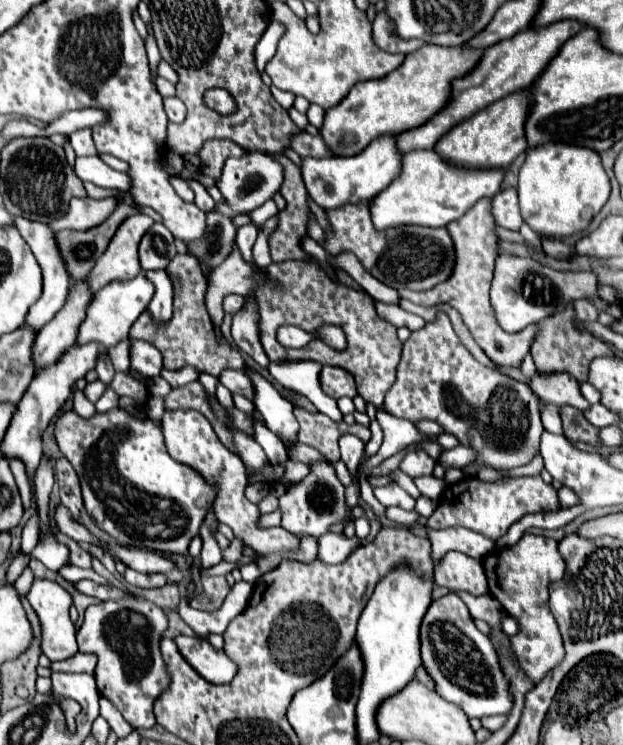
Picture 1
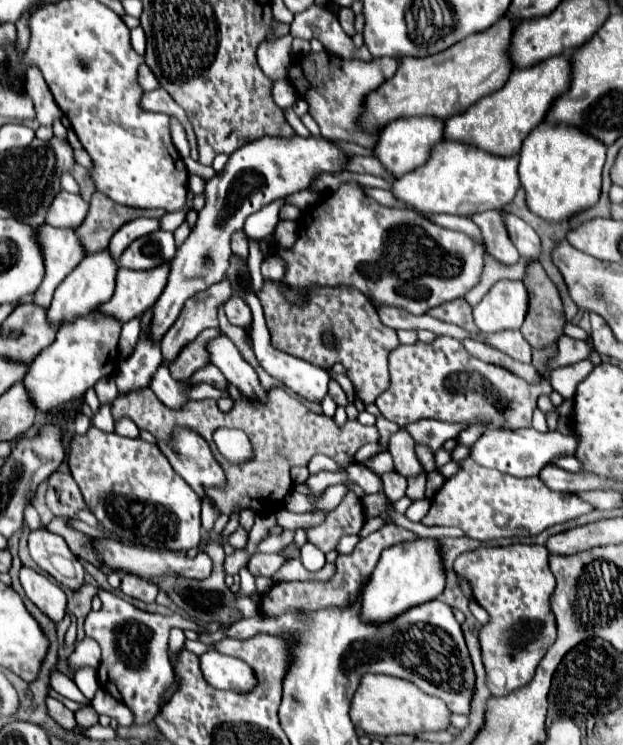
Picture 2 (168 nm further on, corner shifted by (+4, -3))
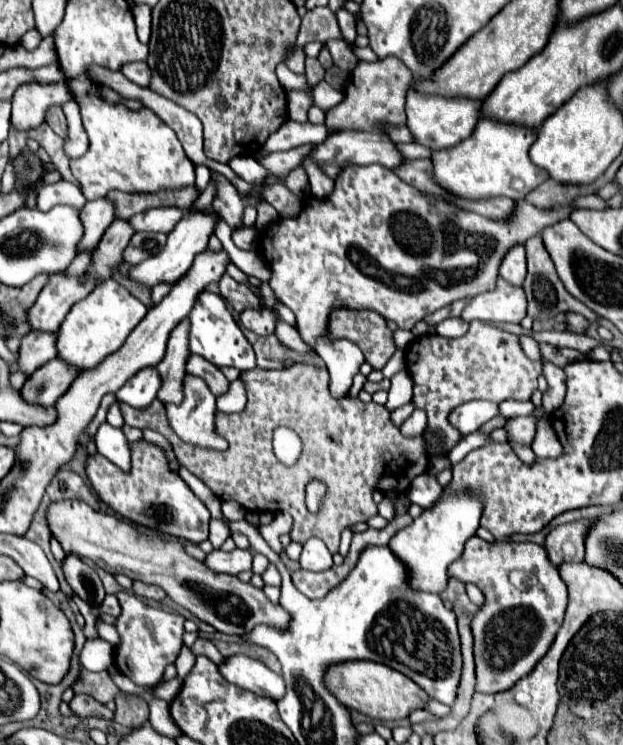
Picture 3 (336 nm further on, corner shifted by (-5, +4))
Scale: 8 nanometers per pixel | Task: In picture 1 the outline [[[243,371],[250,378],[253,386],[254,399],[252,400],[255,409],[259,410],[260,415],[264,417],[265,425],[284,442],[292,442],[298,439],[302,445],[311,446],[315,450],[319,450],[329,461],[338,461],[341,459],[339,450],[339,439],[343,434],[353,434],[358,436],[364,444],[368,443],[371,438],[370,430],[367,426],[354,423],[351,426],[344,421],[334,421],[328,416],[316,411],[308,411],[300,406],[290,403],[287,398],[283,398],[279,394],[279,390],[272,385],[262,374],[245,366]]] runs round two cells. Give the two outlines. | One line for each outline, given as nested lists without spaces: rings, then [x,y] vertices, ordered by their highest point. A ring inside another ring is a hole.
[[[246,365],[243,371],[253,386],[254,407],[264,417],[267,428],[286,443],[297,439],[299,424],[294,417],[295,405],[280,396],[279,390],[254,368]]]
[[[300,406],[294,407],[294,417],[298,421],[297,439],[302,445],[319,450],[329,461],[341,459],[339,439],[343,434],[358,436],[364,444],[371,438],[367,426],[354,423],[351,426],[344,421],[334,421],[316,411],[308,411]]]

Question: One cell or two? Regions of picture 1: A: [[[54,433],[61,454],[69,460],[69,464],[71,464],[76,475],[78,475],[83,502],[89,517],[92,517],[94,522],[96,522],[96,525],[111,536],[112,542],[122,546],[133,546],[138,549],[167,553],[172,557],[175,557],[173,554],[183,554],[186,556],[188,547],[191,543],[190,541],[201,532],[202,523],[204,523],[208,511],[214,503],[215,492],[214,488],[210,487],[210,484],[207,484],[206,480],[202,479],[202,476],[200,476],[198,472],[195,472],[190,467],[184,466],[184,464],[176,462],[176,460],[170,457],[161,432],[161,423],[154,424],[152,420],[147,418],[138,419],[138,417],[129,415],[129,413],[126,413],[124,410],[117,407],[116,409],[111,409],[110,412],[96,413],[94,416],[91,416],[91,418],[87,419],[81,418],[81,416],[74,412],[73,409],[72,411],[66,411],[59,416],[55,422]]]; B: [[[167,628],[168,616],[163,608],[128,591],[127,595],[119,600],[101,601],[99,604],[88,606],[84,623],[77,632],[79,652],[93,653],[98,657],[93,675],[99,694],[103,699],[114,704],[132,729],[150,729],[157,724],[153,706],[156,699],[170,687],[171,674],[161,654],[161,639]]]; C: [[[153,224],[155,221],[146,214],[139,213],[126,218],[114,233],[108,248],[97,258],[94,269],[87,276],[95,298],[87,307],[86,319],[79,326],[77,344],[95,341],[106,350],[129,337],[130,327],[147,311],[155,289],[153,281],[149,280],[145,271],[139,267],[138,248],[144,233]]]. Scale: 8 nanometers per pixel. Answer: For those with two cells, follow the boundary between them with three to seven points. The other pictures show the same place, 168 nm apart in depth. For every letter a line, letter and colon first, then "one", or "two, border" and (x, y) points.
A: one
B: one
C: two, border (143, 271), (129, 278), (111, 280), (95, 293)

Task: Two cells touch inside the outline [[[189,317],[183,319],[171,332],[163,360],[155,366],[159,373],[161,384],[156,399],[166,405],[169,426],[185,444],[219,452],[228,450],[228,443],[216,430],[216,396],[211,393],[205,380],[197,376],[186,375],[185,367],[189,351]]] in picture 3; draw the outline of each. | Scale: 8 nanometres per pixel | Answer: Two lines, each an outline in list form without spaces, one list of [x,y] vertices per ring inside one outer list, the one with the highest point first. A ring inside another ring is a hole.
[[[189,317],[171,332],[163,360],[155,366],[161,384],[156,399],[163,405],[181,404],[184,400],[184,377],[189,351]]]
[[[185,375],[184,400],[178,405],[167,404],[166,413],[169,426],[185,444],[219,452],[228,450],[227,440],[220,436],[216,430],[216,396],[211,393],[205,380],[197,376]]]

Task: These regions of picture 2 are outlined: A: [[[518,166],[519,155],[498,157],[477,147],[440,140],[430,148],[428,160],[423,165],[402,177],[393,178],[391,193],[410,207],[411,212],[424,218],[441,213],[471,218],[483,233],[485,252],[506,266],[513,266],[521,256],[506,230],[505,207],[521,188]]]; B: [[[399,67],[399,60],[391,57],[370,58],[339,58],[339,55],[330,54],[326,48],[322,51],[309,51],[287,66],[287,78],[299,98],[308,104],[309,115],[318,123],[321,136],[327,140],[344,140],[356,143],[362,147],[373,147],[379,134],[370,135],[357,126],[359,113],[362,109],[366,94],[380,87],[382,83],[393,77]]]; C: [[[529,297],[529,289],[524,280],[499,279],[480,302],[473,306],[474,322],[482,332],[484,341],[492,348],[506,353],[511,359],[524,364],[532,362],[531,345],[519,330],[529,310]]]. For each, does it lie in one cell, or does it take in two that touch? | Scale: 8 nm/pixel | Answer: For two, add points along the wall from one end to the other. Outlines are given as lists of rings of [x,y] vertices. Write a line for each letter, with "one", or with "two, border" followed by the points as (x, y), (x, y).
A: two, border (504, 208), (483, 210), (470, 217)
B: one
C: two, border (518, 330), (507, 329), (483, 335)

